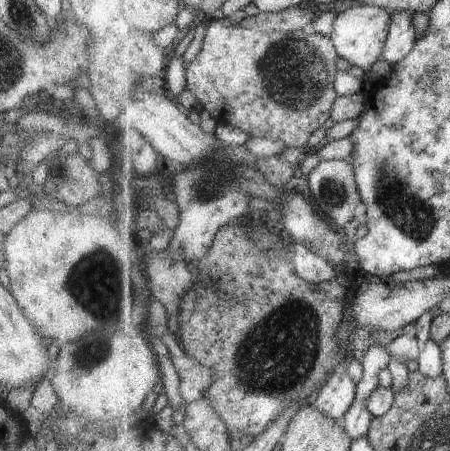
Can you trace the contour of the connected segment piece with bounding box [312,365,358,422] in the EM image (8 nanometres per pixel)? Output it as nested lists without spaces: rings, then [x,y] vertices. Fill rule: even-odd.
[[[345,365],[333,373],[312,399],[321,413],[341,421],[356,399],[358,384],[349,376]]]

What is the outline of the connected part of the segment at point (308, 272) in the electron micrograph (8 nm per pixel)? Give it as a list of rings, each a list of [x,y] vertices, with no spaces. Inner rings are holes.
[[[295,245],[293,264],[296,274],[310,283],[327,283],[335,279],[335,266],[307,245]]]

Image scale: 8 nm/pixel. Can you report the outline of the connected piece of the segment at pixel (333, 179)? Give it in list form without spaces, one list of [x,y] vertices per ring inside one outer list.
[[[348,159],[321,161],[307,175],[309,189],[318,208],[336,225],[347,226],[356,214],[363,209],[362,195],[356,182],[353,162]]]

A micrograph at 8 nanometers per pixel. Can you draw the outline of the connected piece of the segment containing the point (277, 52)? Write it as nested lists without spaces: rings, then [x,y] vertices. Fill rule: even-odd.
[[[220,15],[208,19],[203,49],[187,66],[185,76],[187,88],[218,125],[230,124],[248,132],[251,137],[279,140],[284,148],[298,148],[304,153],[308,151],[307,140],[311,134],[332,118],[339,96],[335,86],[339,57],[332,38],[327,35],[305,29],[270,33],[255,31],[229,22]]]

